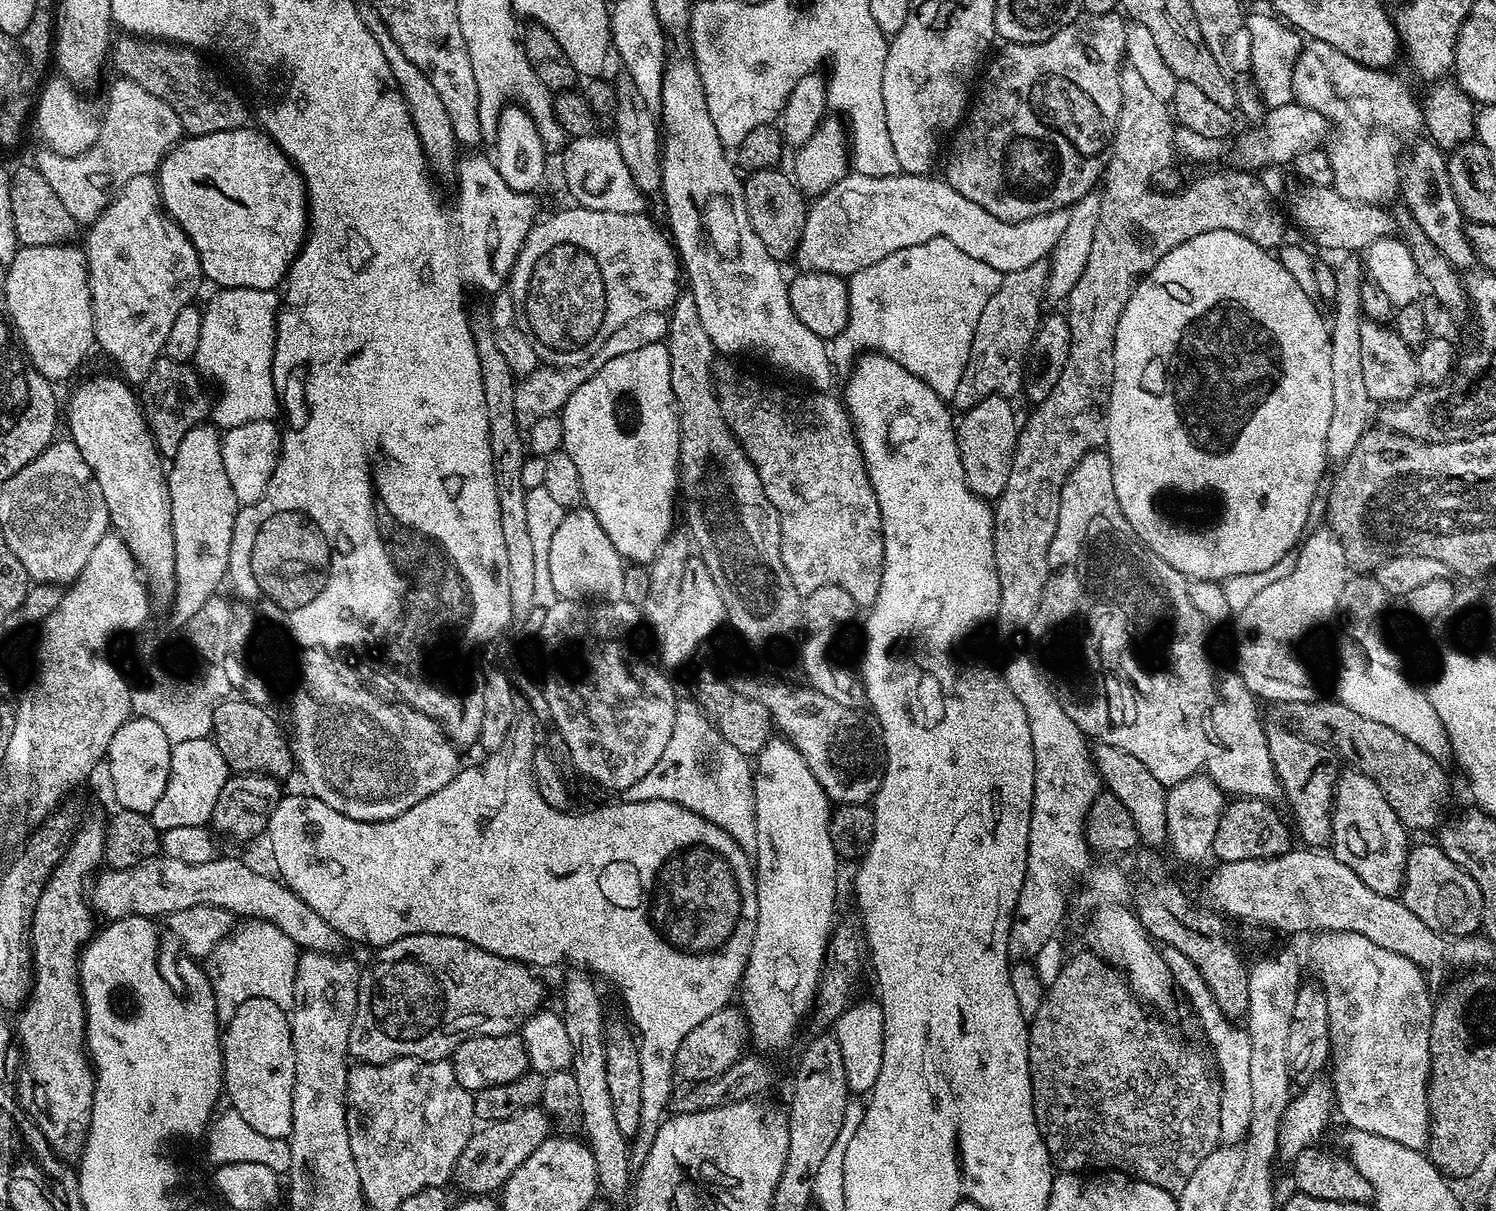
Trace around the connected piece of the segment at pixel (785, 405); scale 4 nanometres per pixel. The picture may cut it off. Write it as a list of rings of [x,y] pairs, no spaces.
[[[720,358],[715,361],[713,378],[716,385],[716,396],[721,404],[722,414],[729,424],[730,430],[736,436],[736,440],[741,444],[742,450],[745,451],[746,457],[753,463],[754,469],[758,472],[758,478],[761,479],[762,487],[770,502],[774,504],[774,509],[778,512],[778,518],[781,524],[781,556],[782,562],[785,563],[787,573],[794,582],[794,587],[800,592],[802,597],[809,596],[818,586],[833,584],[842,586],[850,598],[858,606],[875,605],[878,598],[878,590],[882,582],[884,573],[884,531],[880,521],[880,511],[878,510],[878,498],[874,494],[874,486],[868,477],[868,471],[862,458],[860,443],[856,441],[856,433],[852,427],[852,419],[848,414],[848,409],[844,407],[839,399],[836,400],[824,390],[807,390],[808,392],[791,392],[788,388],[779,388],[776,384],[767,384],[764,380],[759,380],[756,376],[751,376],[748,372],[743,372],[736,364],[731,364],[731,359]]]

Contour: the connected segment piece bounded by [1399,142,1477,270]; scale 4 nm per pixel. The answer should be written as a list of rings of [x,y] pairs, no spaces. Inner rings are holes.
[[[1425,142],[1412,152],[1403,157],[1400,174],[1399,195],[1404,196],[1403,207],[1422,226],[1422,232],[1442,250],[1442,254],[1452,263],[1457,270],[1468,270],[1477,263],[1474,250],[1468,241],[1468,229],[1464,219],[1464,212],[1458,204],[1458,198],[1454,198],[1454,186],[1450,186],[1450,174],[1448,173],[1448,156],[1445,149],[1438,145]]]

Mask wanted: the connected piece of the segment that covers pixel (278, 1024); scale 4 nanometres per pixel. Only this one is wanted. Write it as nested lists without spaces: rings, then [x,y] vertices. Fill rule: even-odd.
[[[250,998],[246,1002],[242,1002],[242,1006],[238,1006],[238,1010],[234,1010],[234,1018],[230,1018],[226,1022],[226,1027],[222,1032],[222,1051],[224,1054],[224,1087],[226,1100],[229,1100],[231,1111],[242,1114],[242,1119],[249,1123],[254,1130],[258,1130],[258,1134],[266,1134],[266,1138],[278,1138],[279,1140],[291,1137],[292,1135],[292,1095],[294,1094],[294,1074],[296,1073],[296,1055],[294,1054],[294,1046],[292,1045],[292,1021],[289,1013],[283,1008],[274,1006],[274,1002],[270,1002],[270,998]]]

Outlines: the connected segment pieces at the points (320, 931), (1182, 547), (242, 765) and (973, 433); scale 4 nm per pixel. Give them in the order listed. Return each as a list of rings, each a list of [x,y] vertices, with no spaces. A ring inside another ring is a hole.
[[[162,854],[134,868],[101,871],[95,877],[95,884],[95,911],[99,915],[101,912],[108,922],[121,920],[124,916],[162,918],[196,905],[216,905],[240,918],[270,921],[303,951],[335,953],[342,944],[340,933],[290,891],[283,881],[262,874],[230,856],[217,856],[202,864],[188,864]]]
[[[1210,230],[1206,234],[1198,234],[1198,238],[1190,238],[1190,242],[1182,242],[1166,258],[1162,258],[1153,268],[1146,273],[1136,284],[1136,288],[1130,294],[1126,306],[1122,310],[1122,318],[1118,318],[1118,330],[1114,338],[1114,374],[1112,385],[1108,388],[1108,421],[1106,422],[1106,438],[1108,439],[1106,451],[1110,458],[1110,466],[1114,474],[1114,494],[1118,494],[1118,506],[1122,506],[1122,514],[1130,526],[1134,526],[1134,534],[1142,538],[1142,542],[1162,562],[1170,562],[1174,570],[1178,570],[1183,576],[1191,580],[1210,580],[1213,582],[1225,582],[1234,575],[1256,574],[1258,571],[1269,570],[1287,552],[1293,551],[1301,543],[1306,529],[1309,527],[1308,515],[1312,512],[1312,503],[1320,492],[1320,483],[1324,480],[1324,471],[1330,468],[1328,451],[1326,450],[1326,434],[1330,430],[1330,414],[1334,414],[1334,373],[1330,370],[1330,342],[1332,333],[1329,321],[1316,309],[1317,301],[1294,282],[1294,274],[1287,263],[1275,260],[1273,253],[1267,248],[1250,242],[1250,238],[1242,238],[1242,234],[1234,234],[1230,230]]]
[[[232,696],[223,701],[213,714],[212,738],[233,773],[262,773],[286,780],[296,768],[294,750],[287,733],[282,732],[268,710],[247,698]]]
[[[1007,396],[982,398],[973,408],[967,409],[956,424],[956,445],[962,458],[962,470],[974,495],[981,500],[995,501],[1006,490],[1010,466],[1016,449],[1018,420],[1012,409],[1013,401]]]

